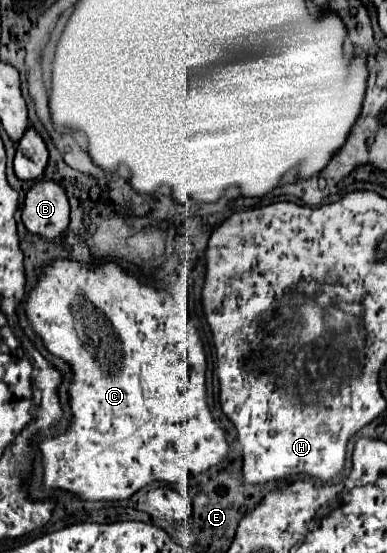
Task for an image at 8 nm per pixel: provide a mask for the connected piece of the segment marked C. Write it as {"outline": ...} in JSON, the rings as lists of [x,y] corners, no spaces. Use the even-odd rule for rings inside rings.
{"outline":[[[63,259],[55,261],[45,269],[45,273],[39,277],[39,283],[31,289],[31,295],[27,299],[27,315],[29,323],[33,325],[35,333],[41,335],[45,347],[71,363],[75,371],[73,385],[69,389],[69,399],[71,399],[71,411],[73,411],[73,423],[67,433],[61,435],[45,435],[43,441],[39,443],[43,451],[43,467],[45,467],[45,487],[47,489],[65,489],[75,495],[79,495],[85,501],[113,501],[113,499],[127,499],[131,497],[137,489],[143,485],[149,485],[151,481],[167,481],[167,483],[179,483],[187,475],[197,475],[211,465],[219,465],[225,461],[229,447],[225,441],[223,429],[213,421],[209,407],[207,407],[207,395],[205,395],[205,351],[199,341],[199,335],[195,327],[189,323],[187,315],[187,305],[177,303],[173,297],[169,297],[165,291],[157,291],[153,287],[145,287],[139,279],[127,275],[117,263],[107,261],[105,265],[99,265],[97,269],[89,269],[87,265]]]}

